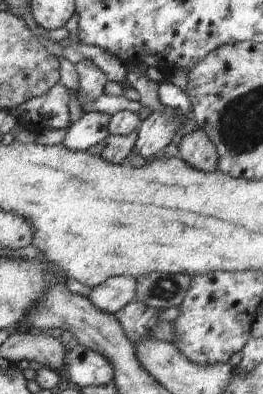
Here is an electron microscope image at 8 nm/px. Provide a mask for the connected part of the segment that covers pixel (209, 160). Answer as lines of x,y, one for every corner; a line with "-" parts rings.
196,128
183,135
178,145
180,158
197,170
210,173
218,170
218,154
204,130

